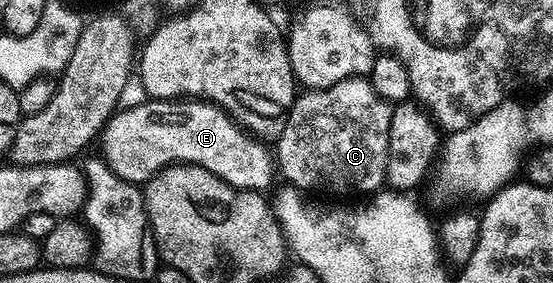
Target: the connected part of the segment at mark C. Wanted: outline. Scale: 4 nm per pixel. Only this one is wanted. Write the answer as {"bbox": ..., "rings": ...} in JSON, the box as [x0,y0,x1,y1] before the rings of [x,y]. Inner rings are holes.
{"bbox":[277,78,393,193],"rings":[[[370,78],[346,79],[332,87],[307,89],[296,98],[277,140],[277,167],[290,186],[304,193],[374,193],[387,183],[393,107],[373,89]]]}

